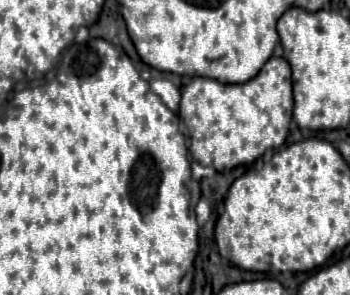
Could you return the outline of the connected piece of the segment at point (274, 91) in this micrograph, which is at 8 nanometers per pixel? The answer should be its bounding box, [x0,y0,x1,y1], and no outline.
[180,58,294,172]

